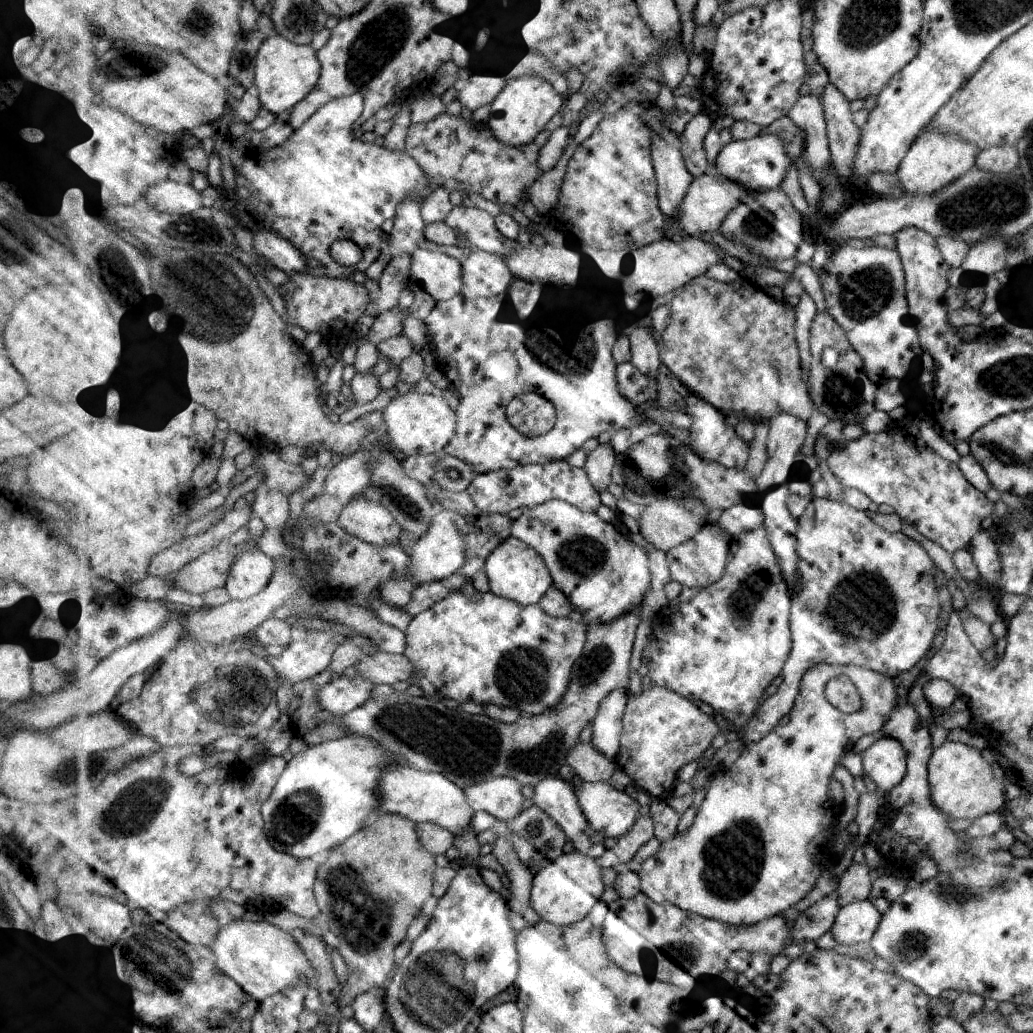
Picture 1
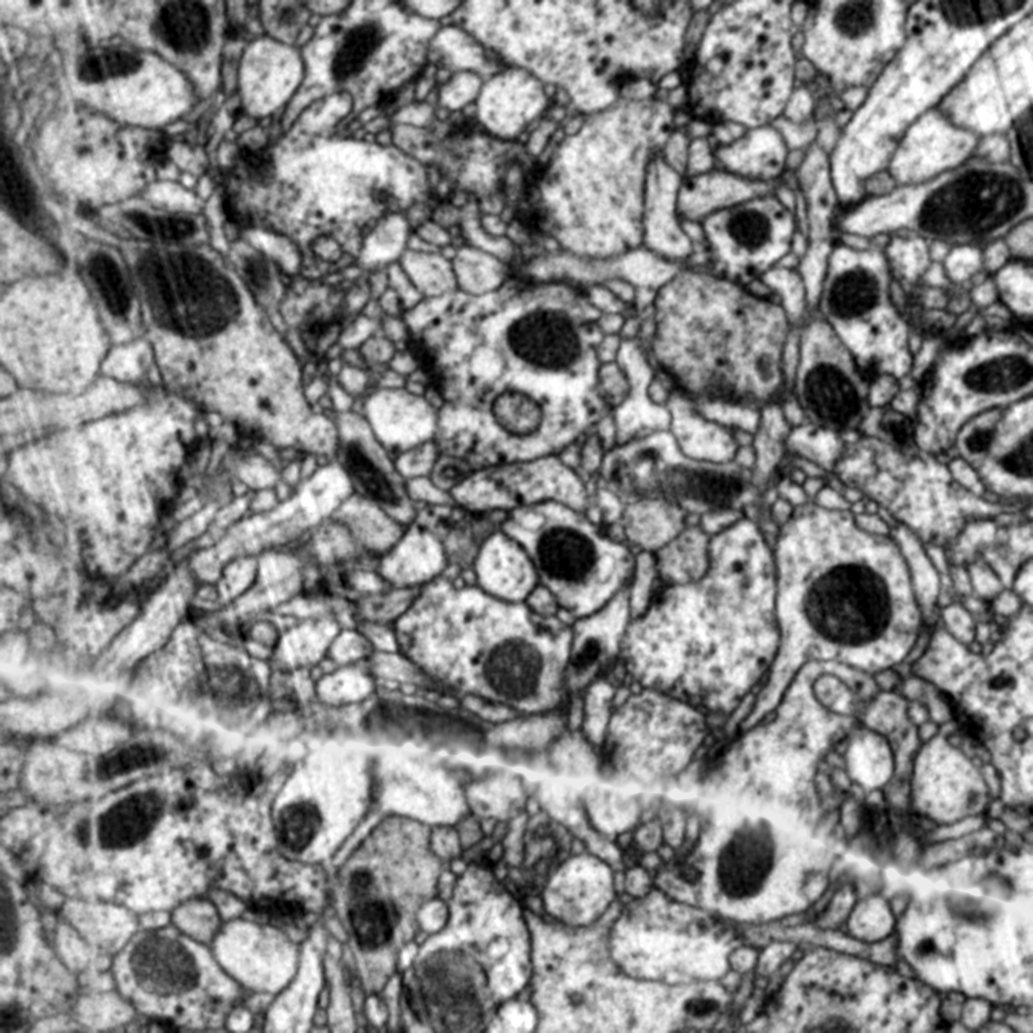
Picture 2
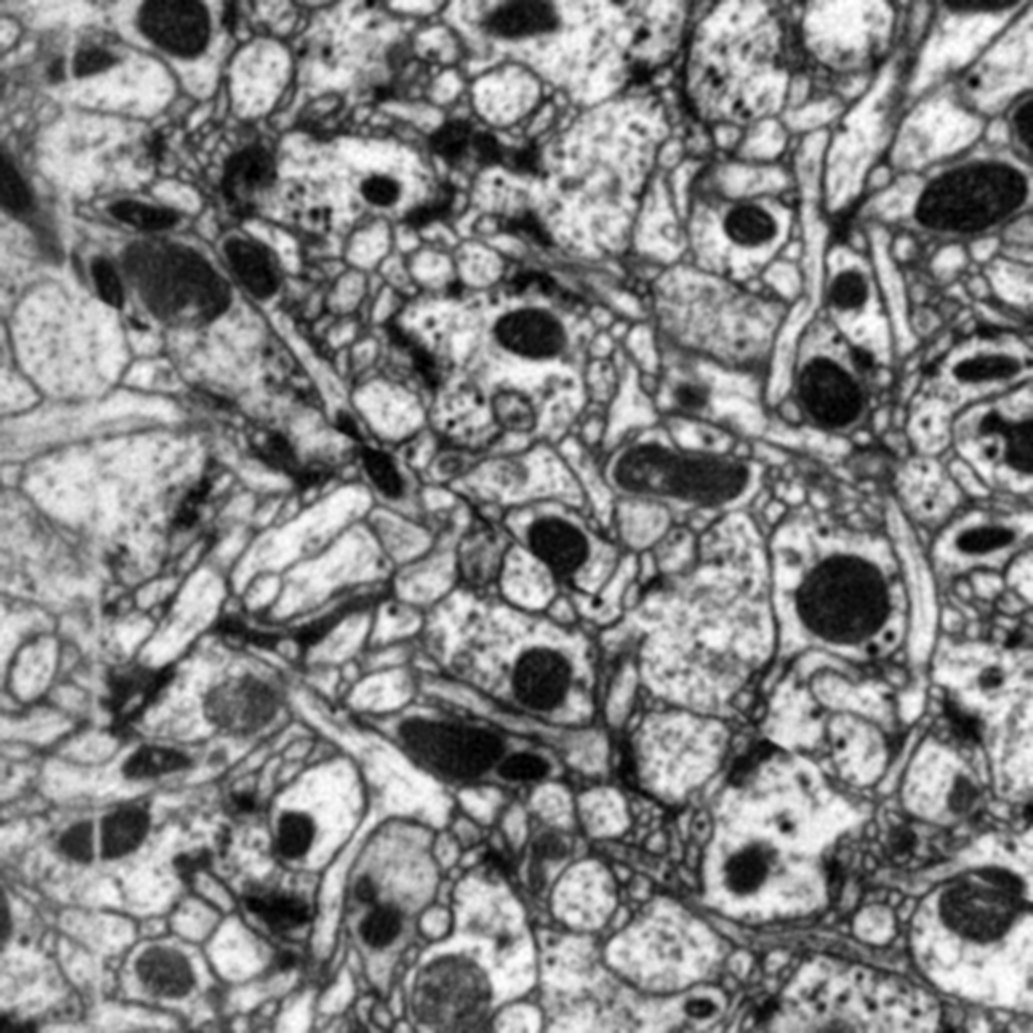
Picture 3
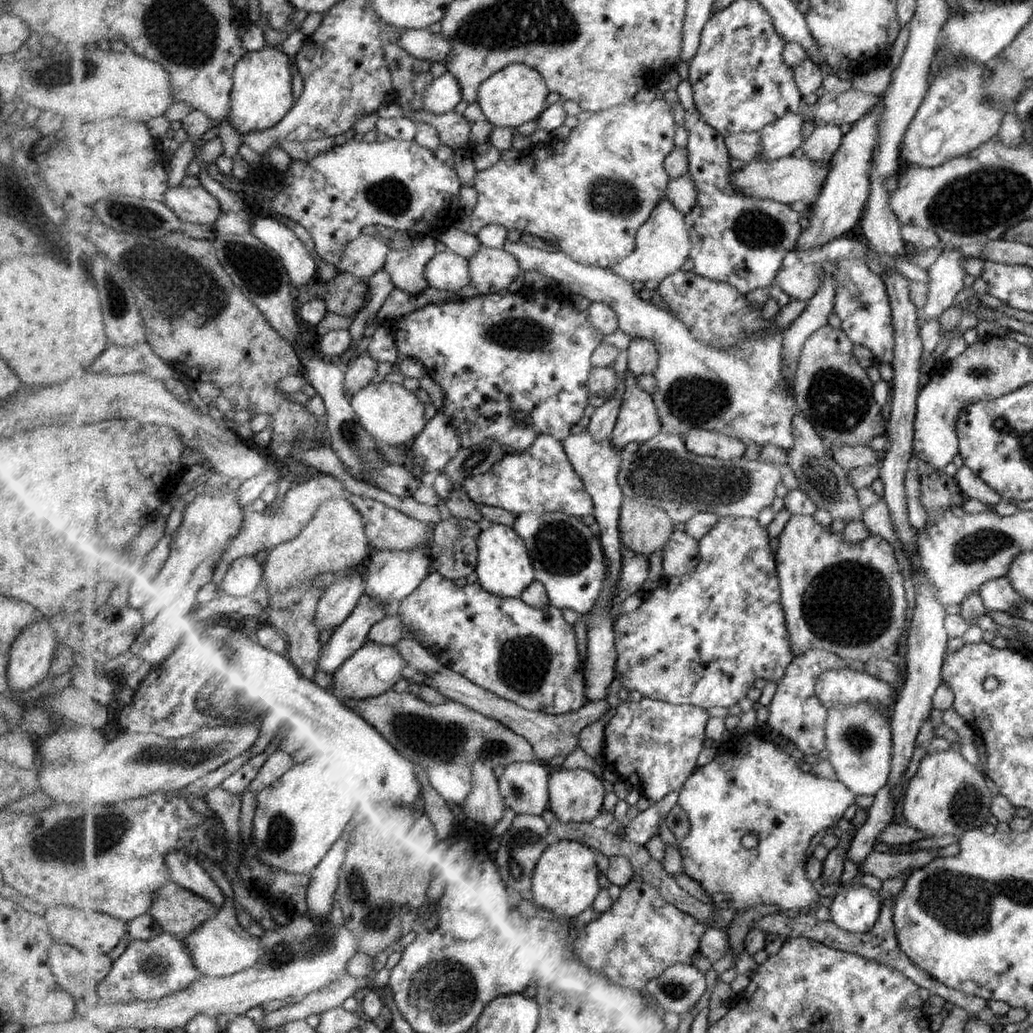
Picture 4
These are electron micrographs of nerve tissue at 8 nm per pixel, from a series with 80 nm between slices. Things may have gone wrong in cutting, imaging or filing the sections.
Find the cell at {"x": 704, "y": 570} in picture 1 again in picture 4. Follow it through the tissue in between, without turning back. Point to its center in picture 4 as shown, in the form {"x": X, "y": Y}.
{"x": 682, "y": 553}

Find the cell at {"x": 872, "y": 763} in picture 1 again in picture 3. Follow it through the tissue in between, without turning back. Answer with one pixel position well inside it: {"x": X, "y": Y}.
{"x": 861, "y": 751}

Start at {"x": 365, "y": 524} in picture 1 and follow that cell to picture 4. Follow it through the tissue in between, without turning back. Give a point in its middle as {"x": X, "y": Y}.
{"x": 388, "y": 529}

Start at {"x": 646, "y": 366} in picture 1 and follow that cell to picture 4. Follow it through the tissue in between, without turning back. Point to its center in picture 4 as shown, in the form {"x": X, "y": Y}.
{"x": 640, "y": 419}

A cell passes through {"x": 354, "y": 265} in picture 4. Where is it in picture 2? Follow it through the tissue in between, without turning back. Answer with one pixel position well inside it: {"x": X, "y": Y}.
{"x": 387, "y": 241}

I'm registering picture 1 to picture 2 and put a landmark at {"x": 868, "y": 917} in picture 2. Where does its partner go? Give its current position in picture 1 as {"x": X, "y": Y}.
{"x": 857, "y": 915}

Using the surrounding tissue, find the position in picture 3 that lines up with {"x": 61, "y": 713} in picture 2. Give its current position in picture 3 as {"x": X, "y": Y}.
{"x": 64, "y": 721}

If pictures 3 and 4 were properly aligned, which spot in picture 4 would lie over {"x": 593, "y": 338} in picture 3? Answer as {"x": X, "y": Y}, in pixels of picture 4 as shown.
{"x": 601, "y": 341}

